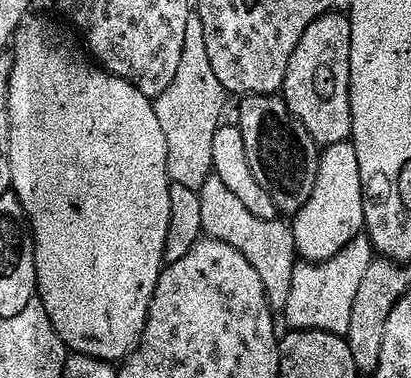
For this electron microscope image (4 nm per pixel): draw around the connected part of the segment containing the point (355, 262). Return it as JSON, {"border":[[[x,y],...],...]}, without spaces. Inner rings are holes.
{"border":[[[361,235],[355,237],[338,255],[334,255],[334,259],[323,262],[319,267],[297,268],[292,290],[282,310],[282,316],[288,320],[287,328],[292,331],[309,329],[315,333],[333,333],[335,337],[347,338],[354,298],[373,260],[372,238]]]}

